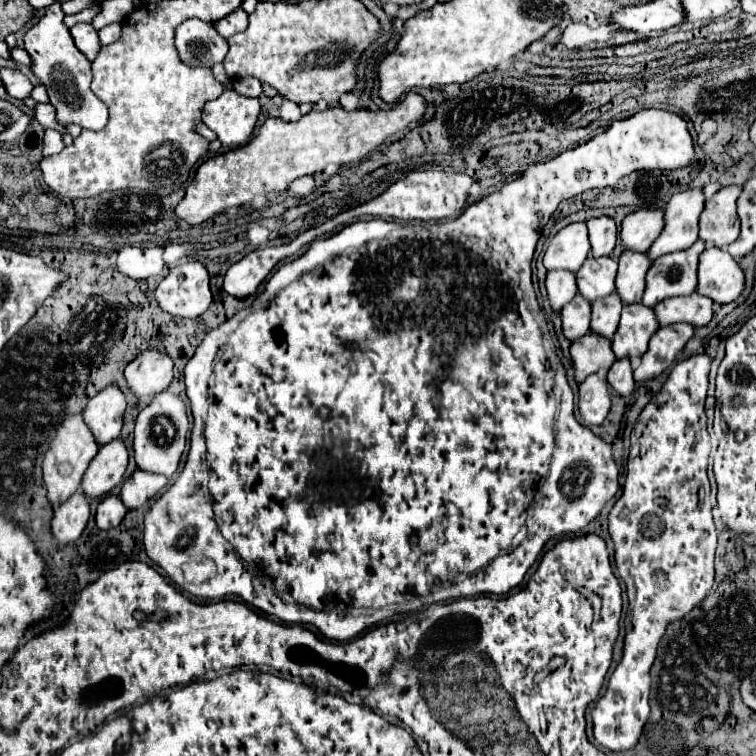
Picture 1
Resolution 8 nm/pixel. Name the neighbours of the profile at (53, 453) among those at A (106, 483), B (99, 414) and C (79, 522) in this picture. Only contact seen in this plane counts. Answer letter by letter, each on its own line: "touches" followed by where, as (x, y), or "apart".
A: touches (87, 467)
B: touches (90, 430)
C: touches (67, 499)

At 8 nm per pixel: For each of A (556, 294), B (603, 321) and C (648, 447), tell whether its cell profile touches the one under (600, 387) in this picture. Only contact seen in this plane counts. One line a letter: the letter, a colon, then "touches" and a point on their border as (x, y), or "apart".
A: apart
B: apart
C: apart

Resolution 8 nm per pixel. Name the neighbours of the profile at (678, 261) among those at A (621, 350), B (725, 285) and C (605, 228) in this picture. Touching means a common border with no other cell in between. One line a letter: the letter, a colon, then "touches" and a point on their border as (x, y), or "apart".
A: touches (645, 305)
B: touches (697, 268)
C: apart

